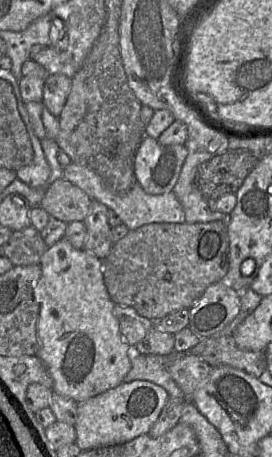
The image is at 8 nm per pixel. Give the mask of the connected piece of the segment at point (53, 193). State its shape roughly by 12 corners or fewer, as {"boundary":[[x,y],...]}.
{"boundary":[[60,178],[47,186],[40,207],[65,223],[84,222],[92,201]]}

